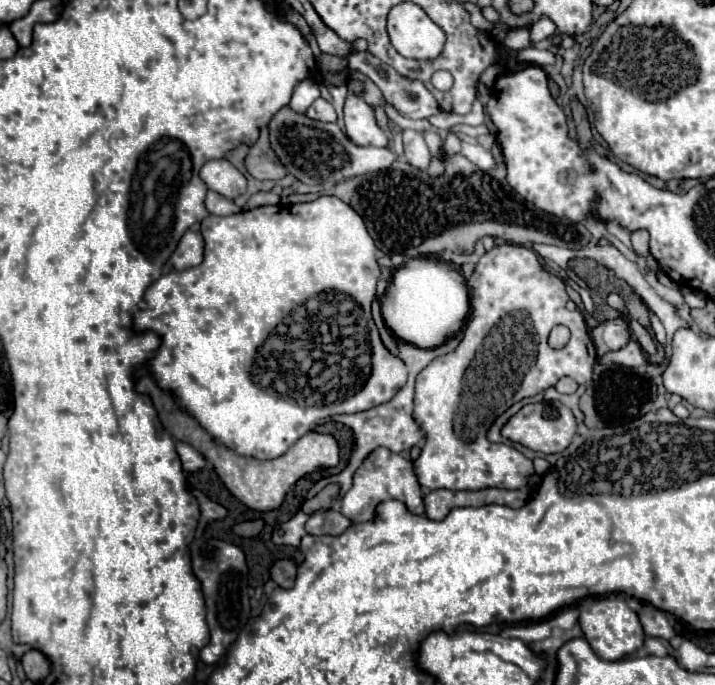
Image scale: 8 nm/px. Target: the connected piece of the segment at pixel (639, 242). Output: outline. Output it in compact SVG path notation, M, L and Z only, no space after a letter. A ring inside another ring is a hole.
M636 230L636 232L630 234L630 238L632 238L632 248L634 248L634 252L636 252L638 256L642 256L642 258L648 258L648 256L650 256L650 246L648 246L650 234L648 234L648 230Z

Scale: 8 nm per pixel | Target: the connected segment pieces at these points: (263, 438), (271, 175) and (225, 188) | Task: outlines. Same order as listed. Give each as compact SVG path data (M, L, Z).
M320 196L318 200L306 204L262 206L226 218L208 216L202 220L202 236L206 242L202 264L182 272L170 272L166 276L160 276L146 290L144 306L134 316L134 326L136 330L154 330L162 338L162 344L152 358L152 374L158 386L172 390L178 396L180 406L192 412L198 422L216 438L216 442L232 448L242 456L254 456L260 460L278 458L300 436L304 436L314 426L314 422L328 416L354 414L384 404L406 384L406 364L382 344L378 328L372 320L370 304L376 296L380 266L376 262L374 240L370 238L362 218L354 214L352 206L346 206L346 202L334 196Z
M262 130L262 136L250 148L246 156L246 168L258 180L282 180L288 174L286 168L280 164L278 156L274 154L274 150L270 150L268 130Z
M210 160L202 166L200 178L206 186L230 200L246 194L246 178L244 174L228 160Z

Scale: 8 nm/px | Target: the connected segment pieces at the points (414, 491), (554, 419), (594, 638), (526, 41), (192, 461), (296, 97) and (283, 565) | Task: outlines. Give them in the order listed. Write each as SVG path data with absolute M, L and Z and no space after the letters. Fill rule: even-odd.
M386 448L374 450L358 468L354 476L354 486L346 492L342 498L342 508L340 512L352 522L370 522L376 516L376 506L386 502L386 500L400 500L408 506L410 512L414 514L424 514L424 502L422 502L422 492L420 492L420 482L418 474L414 474L414 464L400 454L394 454Z
M540 402L540 404L526 404L520 412L516 412L504 426L502 426L502 436L518 442L522 446L528 446L530 450L542 452L542 454L554 454L554 452L562 452L572 436L576 432L576 420L570 412L570 408L566 408L560 402Z
M618 594L595 596L580 602L580 628L592 650L602 660L620 660L622 656L636 652L644 642L644 632L636 612L630 610L625 599Z
M516 28L516 30L510 30L504 44L512 50L522 50L522 48L528 48L530 46L530 34L528 34L528 28Z
M176 442L176 450L186 472L196 472L206 466L206 458L202 458L202 454L198 454L192 446L186 446L186 442Z
M312 78L302 80L302 82L296 86L294 94L292 94L290 108L292 108L292 110L298 110L298 114L304 114L304 112L312 106L312 102L314 102L318 96L320 96L318 82L314 82Z
M288 558L274 562L274 566L270 568L270 578L282 588L290 588L296 578L296 562Z

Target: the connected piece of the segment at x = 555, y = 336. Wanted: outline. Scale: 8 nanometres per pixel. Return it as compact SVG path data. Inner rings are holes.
M556 326L556 328L550 332L550 338L548 338L548 342L550 342L550 346L552 346L554 350L560 350L562 346L566 346L568 340L570 340L570 330L568 330L566 326Z

